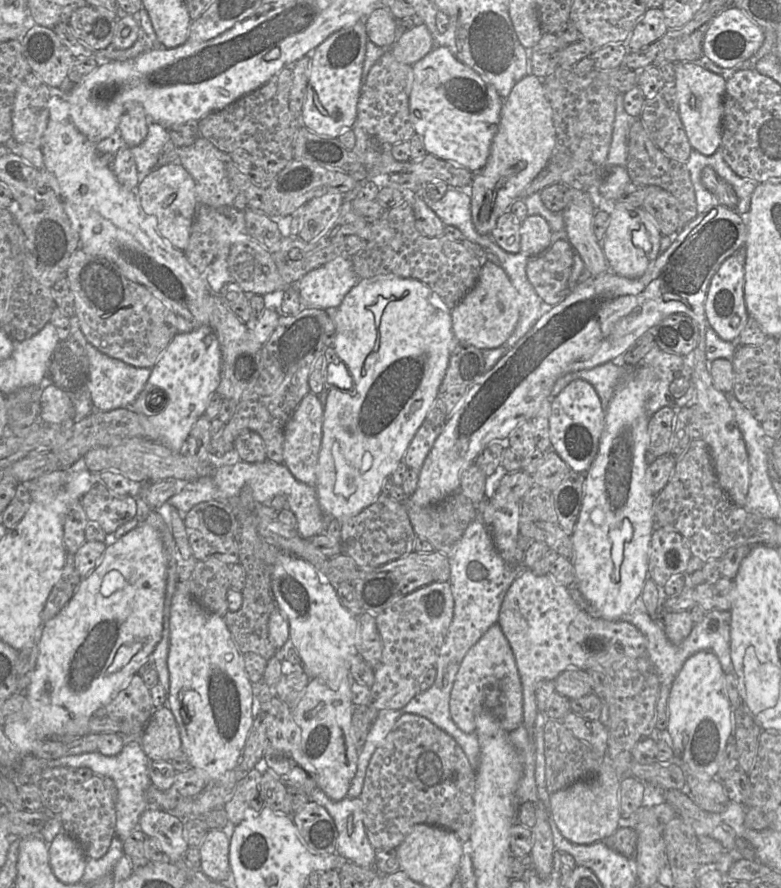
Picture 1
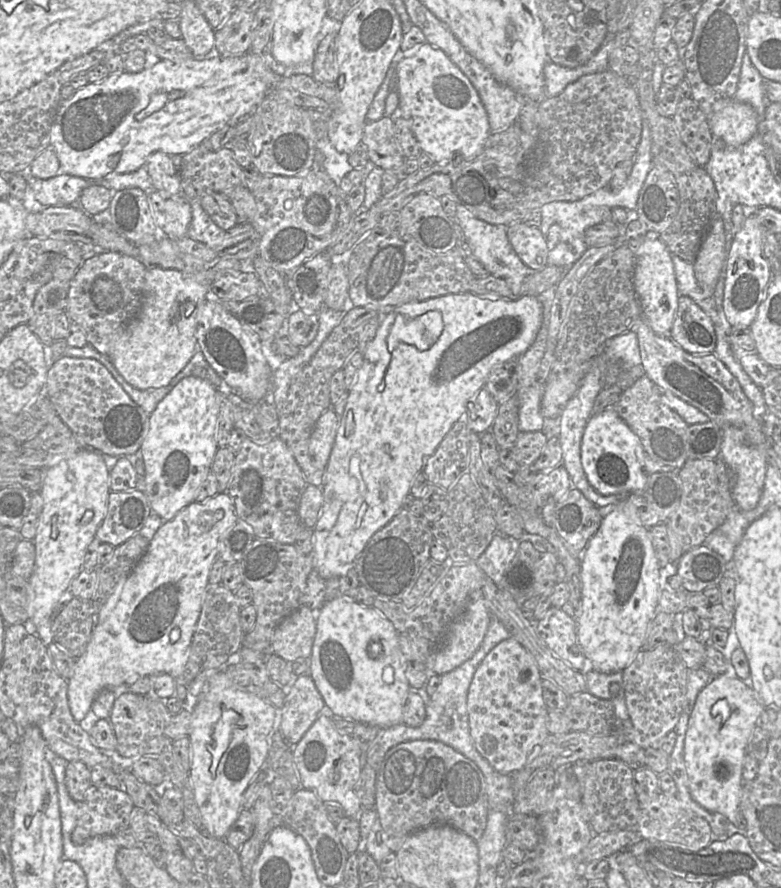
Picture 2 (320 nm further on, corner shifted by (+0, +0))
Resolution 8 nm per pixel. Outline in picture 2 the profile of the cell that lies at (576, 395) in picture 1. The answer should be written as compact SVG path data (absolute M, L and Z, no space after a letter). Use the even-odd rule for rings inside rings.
M615 408L590 416L581 441L581 464L590 485L598 493L620 495L643 490L649 475L645 467L646 455L641 440Z

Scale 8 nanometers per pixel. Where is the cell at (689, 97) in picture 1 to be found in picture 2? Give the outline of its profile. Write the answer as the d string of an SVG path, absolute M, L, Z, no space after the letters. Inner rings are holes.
M734 98L717 101L708 121L713 137L730 148L747 143L758 132L759 117L755 110Z

